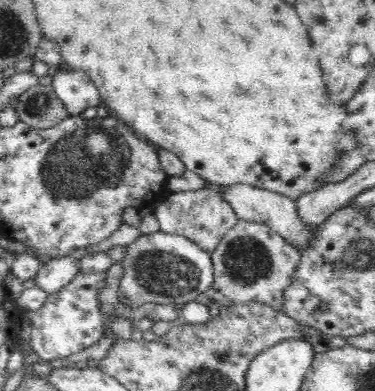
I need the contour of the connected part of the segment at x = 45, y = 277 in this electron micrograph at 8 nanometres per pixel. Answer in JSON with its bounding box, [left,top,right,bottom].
[34,254,81,293]

